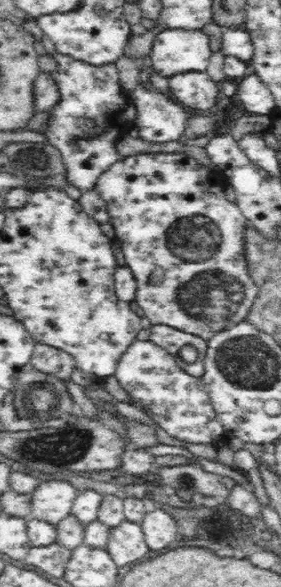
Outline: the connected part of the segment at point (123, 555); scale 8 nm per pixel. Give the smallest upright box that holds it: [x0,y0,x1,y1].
[106,520,151,567]

